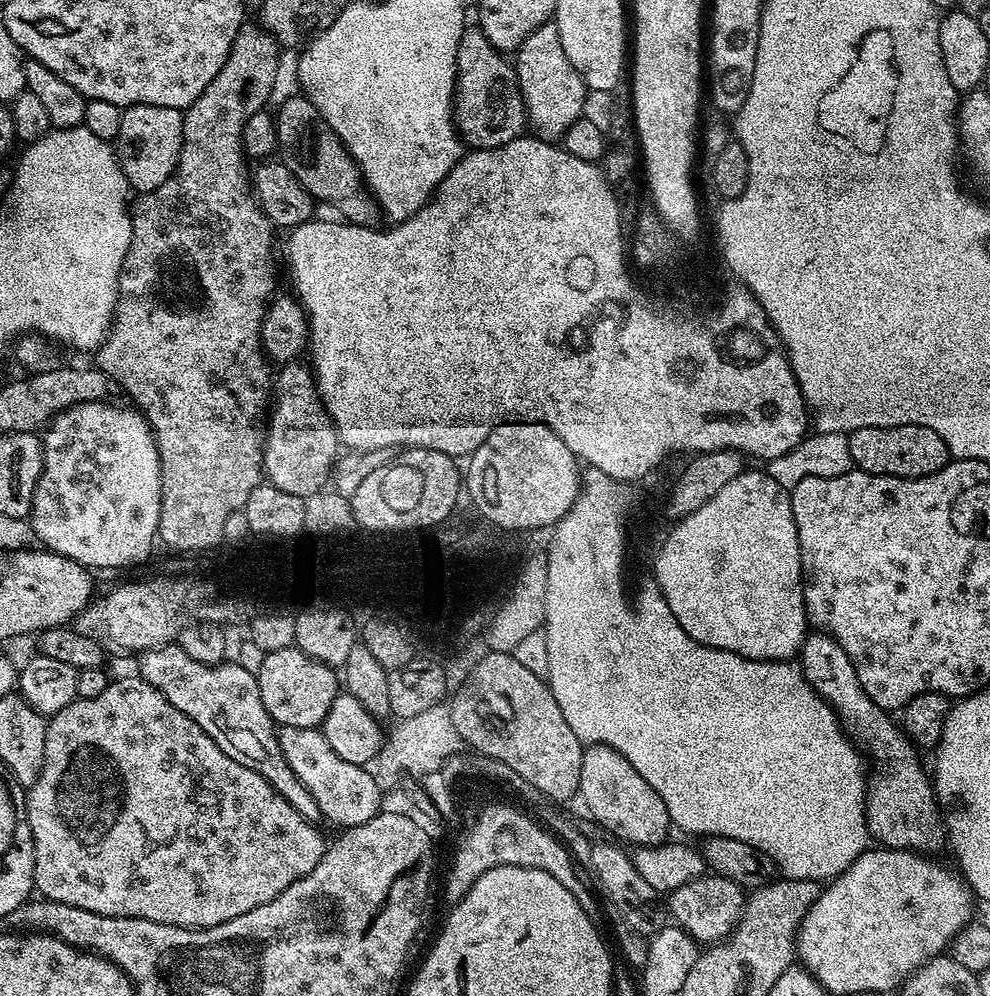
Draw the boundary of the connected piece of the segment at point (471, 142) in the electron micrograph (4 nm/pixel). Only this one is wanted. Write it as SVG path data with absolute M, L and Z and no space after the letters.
M478 26L465 27L462 38L458 38L454 119L456 131L472 150L501 148L506 142L525 135L528 128L528 111L513 61L490 46L486 34Z

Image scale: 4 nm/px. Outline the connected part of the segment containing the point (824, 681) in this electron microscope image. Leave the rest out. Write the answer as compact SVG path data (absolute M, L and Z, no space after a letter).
M819 630L813 631L805 636L804 645L798 653L798 663L804 670L804 680L812 684L813 690L826 701L836 712L840 719L840 726L848 733L849 737L865 753L869 752L874 759L880 763L880 769L876 772L876 777L871 777L866 788L864 797L864 817L868 823L869 837L877 845L885 848L900 848L903 852L919 852L921 854L934 854L940 847L946 844L946 825L942 815L942 809L936 799L933 781L924 773L924 768L920 765L917 749L911 740L904 735L901 725L895 719L892 720L887 711L879 708L872 699L862 690L858 682L858 674L854 670L854 662L846 658L846 650L833 636L827 632Z

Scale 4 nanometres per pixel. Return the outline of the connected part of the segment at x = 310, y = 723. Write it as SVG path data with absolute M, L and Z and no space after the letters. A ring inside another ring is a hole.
M295 646L265 652L262 670L255 673L255 677L262 694L262 706L266 706L280 726L320 728L338 694L337 673Z

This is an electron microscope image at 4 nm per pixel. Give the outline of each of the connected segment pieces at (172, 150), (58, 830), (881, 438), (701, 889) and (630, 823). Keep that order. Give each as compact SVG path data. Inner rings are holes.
M133 104L120 113L122 126L114 141L116 161L128 180L133 193L143 194L158 190L176 171L180 152L184 149L184 112L179 108Z
M132 674L132 676L126 677L125 680L113 679L106 686L106 690L102 690L102 694L98 694L98 698L86 698L85 700L77 698L73 700L70 706L66 706L52 715L47 721L47 725L44 765L38 774L38 778L26 792L28 821L30 822L32 841L36 851L34 888L45 900L62 902L66 906L78 906L82 910L90 910L94 914L102 914L103 916L146 918L150 922L173 924L179 928L209 928L210 926L218 926L222 922L230 922L230 918L238 918L238 914L246 914L246 910L254 910L260 904L265 904L274 898L278 898L278 894L282 894L282 890L286 890L286 886L290 886L294 882L298 882L298 878L310 874L310 870L314 870L314 866L318 866L318 862L324 857L326 839L324 840L323 834L316 829L317 825L313 821L302 818L302 814L298 814L298 810L294 810L294 806L290 806L290 802L286 802L286 798L282 798L282 794L278 794L274 790L274 786L270 786L270 782L266 782L266 778L262 778L262 774L250 770L250 766L242 766L242 762L234 762L234 758L230 758L230 754L222 754L222 750L218 750L218 746L202 730L202 726L198 726L189 716L182 714L182 710L175 708L160 691L154 686L150 686L150 682L140 679L139 675Z
M890 426L889 428L863 428L847 433L849 442L850 458L853 465L859 471L869 472L875 476L897 476L907 480L916 480L920 476L932 476L935 472L944 469L945 464L949 463L948 447L934 430L926 426Z
M705 874L678 886L678 890L667 893L666 912L688 935L695 938L697 945L711 946L727 940L736 930L736 924L744 913L745 889L740 888L730 878L715 874Z
M594 744L585 747L578 796L581 801L584 799L589 814L610 835L617 836L612 837L617 841L625 840L628 846L645 848L669 839L666 802L662 802L646 778L642 778L642 774L638 774L638 770L634 770L634 766L630 766L630 762L610 746Z

